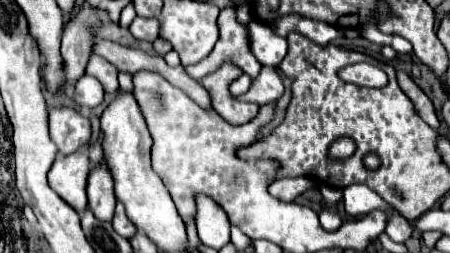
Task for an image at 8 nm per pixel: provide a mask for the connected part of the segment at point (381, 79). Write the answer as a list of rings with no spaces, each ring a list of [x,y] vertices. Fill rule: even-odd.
[[[359,62],[359,64],[349,64],[345,66],[339,76],[345,80],[345,82],[351,82],[351,84],[359,84],[359,86],[367,86],[367,88],[381,88],[385,86],[387,82],[387,74],[377,68],[377,66],[371,66],[367,62]]]

